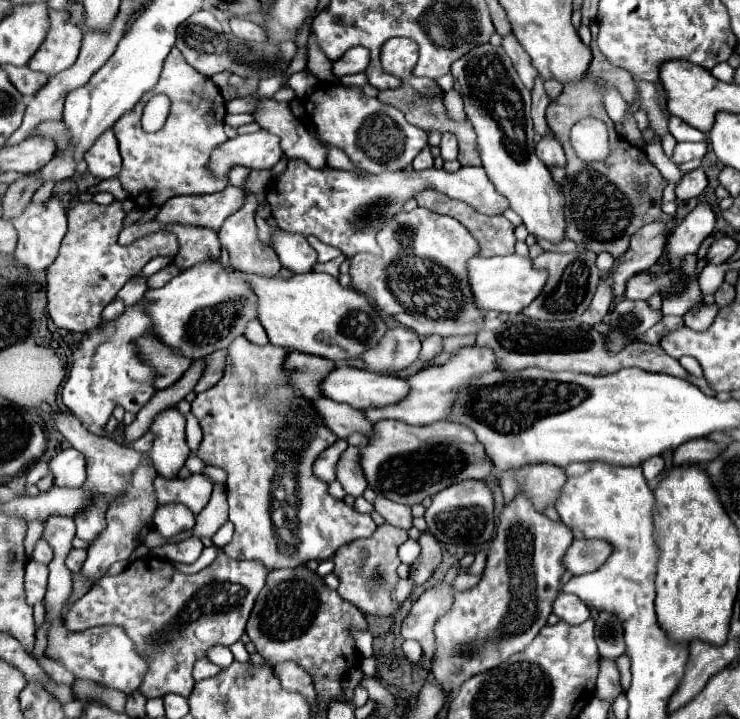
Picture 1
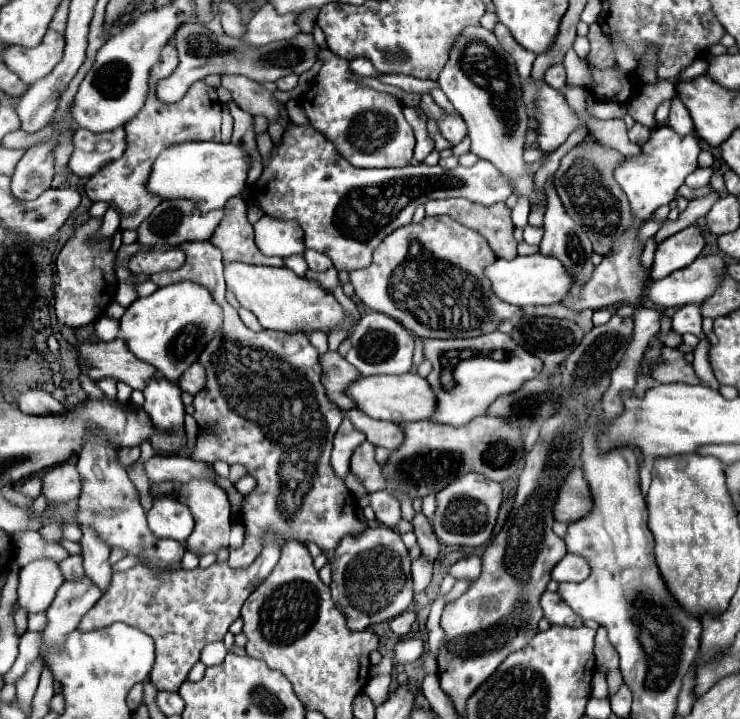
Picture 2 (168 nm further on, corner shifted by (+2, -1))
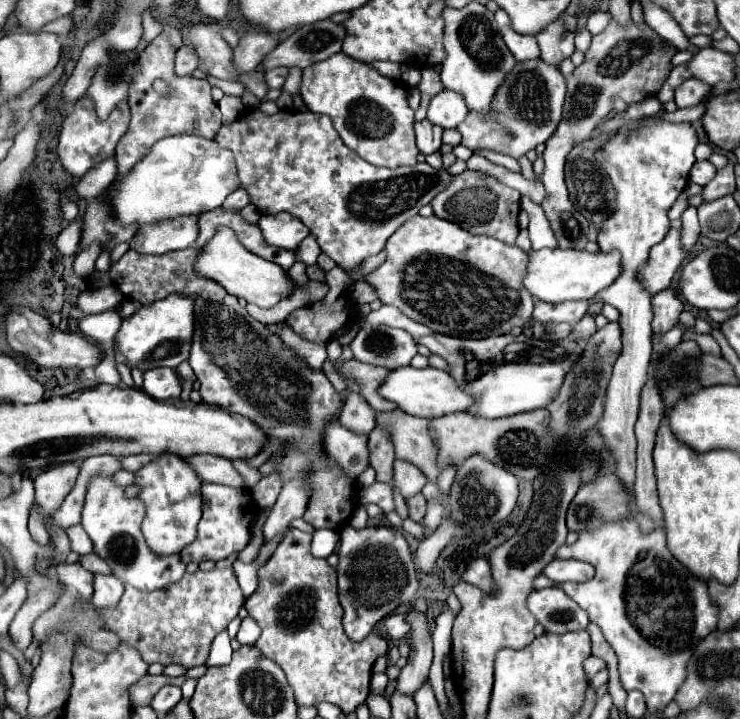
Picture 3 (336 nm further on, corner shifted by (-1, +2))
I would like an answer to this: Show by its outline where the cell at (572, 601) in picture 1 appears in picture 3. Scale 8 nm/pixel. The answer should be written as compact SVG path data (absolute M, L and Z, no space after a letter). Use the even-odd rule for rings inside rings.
M558 586L534 590L528 596L528 608L546 632L572 632L588 626L588 614L564 594Z

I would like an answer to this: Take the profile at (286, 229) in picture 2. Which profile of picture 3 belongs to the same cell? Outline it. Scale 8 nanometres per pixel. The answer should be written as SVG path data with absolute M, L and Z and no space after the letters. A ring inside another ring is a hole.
M262 214L258 220L258 226L264 234L264 240L270 246L284 248L284 250L296 250L296 246L310 234L308 228L292 214Z

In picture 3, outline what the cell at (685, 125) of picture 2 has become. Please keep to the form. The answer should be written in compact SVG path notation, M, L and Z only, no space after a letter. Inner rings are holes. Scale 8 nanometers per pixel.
M690 78L676 88L674 102L678 108L692 108L704 100L708 90L710 90L710 86L706 82L700 82L698 78Z

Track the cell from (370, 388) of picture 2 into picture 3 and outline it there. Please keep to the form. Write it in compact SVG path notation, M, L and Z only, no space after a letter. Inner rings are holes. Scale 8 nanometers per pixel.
M404 366L404 368L396 368L392 370L384 382L378 388L378 394L390 402L394 402L402 412L410 414L410 416L418 416L418 418L438 418L450 412L464 412L470 404L472 398L468 398L468 394L464 394L456 382L452 382L450 374L444 370L436 370L436 368L412 368L412 366Z

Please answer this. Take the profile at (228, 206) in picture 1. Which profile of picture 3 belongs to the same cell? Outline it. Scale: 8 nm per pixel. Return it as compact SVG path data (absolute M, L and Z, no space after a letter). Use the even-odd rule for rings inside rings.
M198 214L176 216L156 224L140 226L130 240L130 248L140 254L164 254L170 250L182 250L198 238Z

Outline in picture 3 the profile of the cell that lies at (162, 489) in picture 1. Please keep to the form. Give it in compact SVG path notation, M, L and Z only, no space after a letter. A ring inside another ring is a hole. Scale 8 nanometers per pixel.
M202 484L202 500L204 500L204 506L202 506L202 520L198 524L198 536L190 546L186 546L180 552L186 564L202 562L202 560L218 562L222 558L228 558L232 552L240 552L248 544L250 520L242 520L244 512L250 506L246 490L236 490L220 484Z

